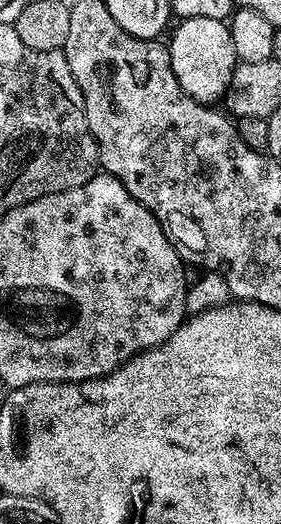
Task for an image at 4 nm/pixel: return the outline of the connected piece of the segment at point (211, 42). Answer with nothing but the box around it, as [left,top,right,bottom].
[169,18,237,105]

